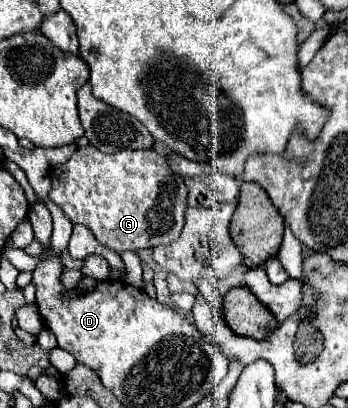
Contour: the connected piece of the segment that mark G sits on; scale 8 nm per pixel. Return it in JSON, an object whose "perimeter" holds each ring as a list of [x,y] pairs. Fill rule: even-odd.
{"perimeter":[[[86,145],[78,147],[78,151],[72,153],[72,157],[64,165],[56,167],[52,173],[56,173],[56,177],[50,177],[52,181],[50,199],[64,209],[64,213],[70,217],[72,223],[80,223],[92,229],[96,239],[102,245],[114,249],[116,253],[124,253],[128,249],[170,245],[184,227],[188,189],[184,177],[170,169],[166,153],[158,153],[156,149],[138,149],[138,151],[122,149],[118,153],[106,155],[94,145]]]}

